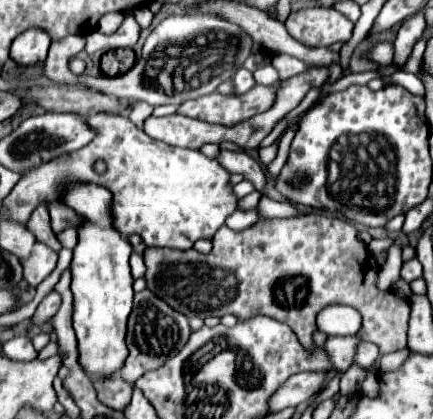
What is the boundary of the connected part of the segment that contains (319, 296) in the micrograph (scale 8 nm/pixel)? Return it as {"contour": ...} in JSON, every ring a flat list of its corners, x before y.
{"contour":[[306,214,300,218,274,218,268,222,258,222,240,232,222,226,214,236,214,248,208,256,196,252,194,248,176,250,176,248,150,246,144,250,144,264,146,264,144,278,148,290,188,318,192,316,220,318,224,314,234,314,238,320,246,320,258,314,270,316,274,320,286,322,300,338,302,346,308,350,314,348,312,334,318,330,316,326,318,312,332,304,350,304,362,314,362,328,356,336,378,344,380,354,390,354,406,348,410,304,406,300,398,300,396,306,396,296,392,292,380,292,376,288,376,274,378,274,376,260,368,250,364,254,364,244,358,242,356,238,356,226,340,216]]}

